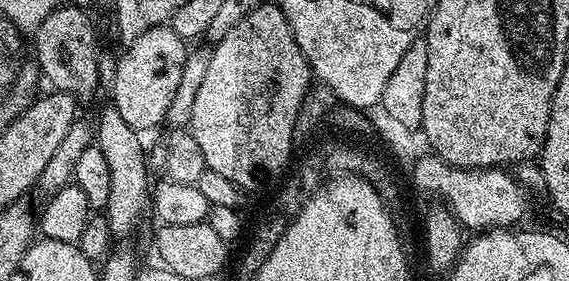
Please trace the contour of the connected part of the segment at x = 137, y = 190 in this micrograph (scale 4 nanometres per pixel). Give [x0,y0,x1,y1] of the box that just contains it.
[94,107,150,239]

